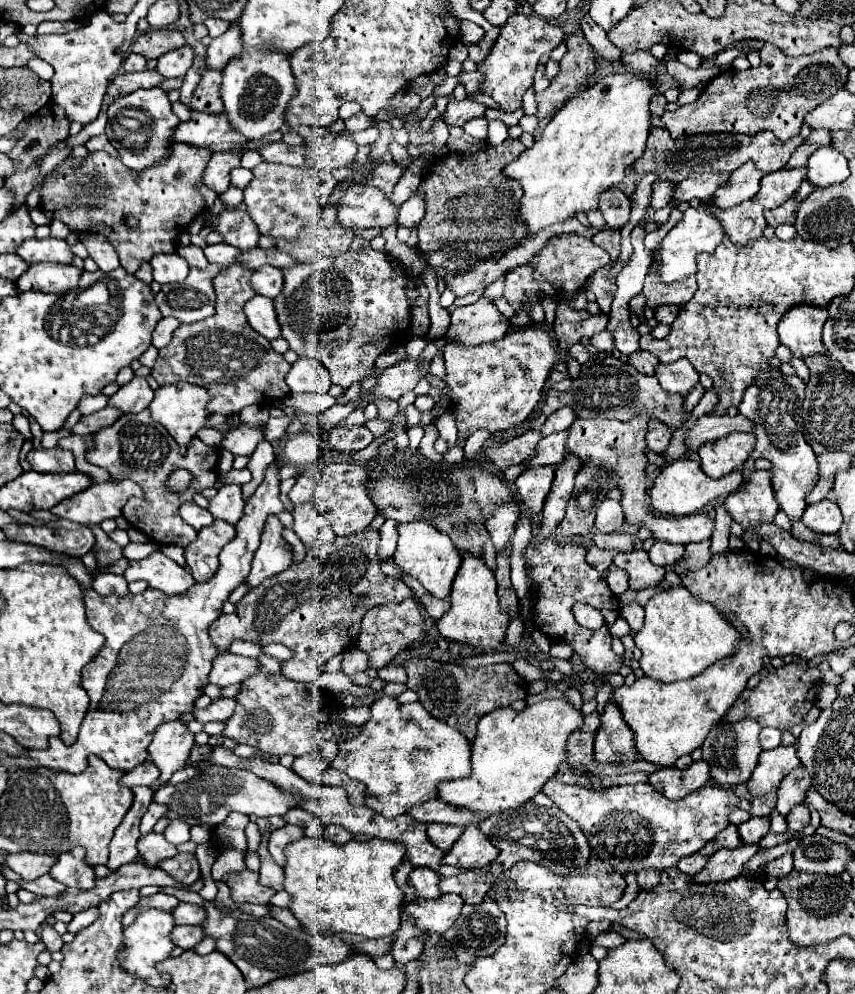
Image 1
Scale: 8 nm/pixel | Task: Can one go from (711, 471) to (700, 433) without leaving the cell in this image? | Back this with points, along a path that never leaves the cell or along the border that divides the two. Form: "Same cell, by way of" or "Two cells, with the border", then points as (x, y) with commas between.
Two cells, with the border (698, 452), (702, 445), (718, 441), (718, 439), (726, 437), (730, 433), (753, 432)

